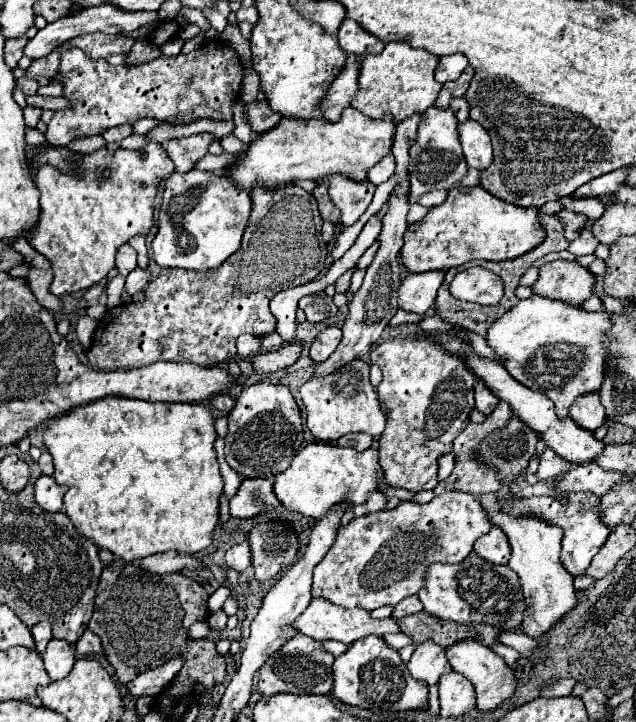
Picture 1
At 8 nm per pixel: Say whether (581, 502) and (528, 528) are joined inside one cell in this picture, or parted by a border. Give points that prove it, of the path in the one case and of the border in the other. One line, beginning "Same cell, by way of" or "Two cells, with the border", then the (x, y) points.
Two cells, with the border (500, 501), (501, 512), (509, 513), (509, 516), (537, 518), (537, 520), (544, 521), (545, 524), (560, 527), (563, 531), (560, 557)

